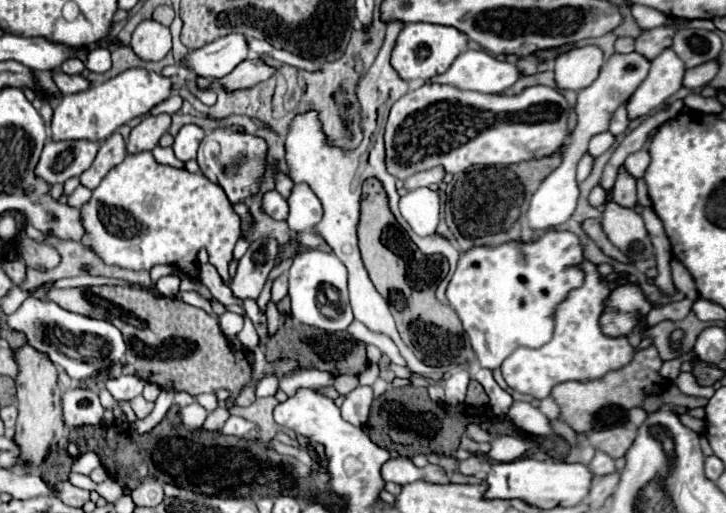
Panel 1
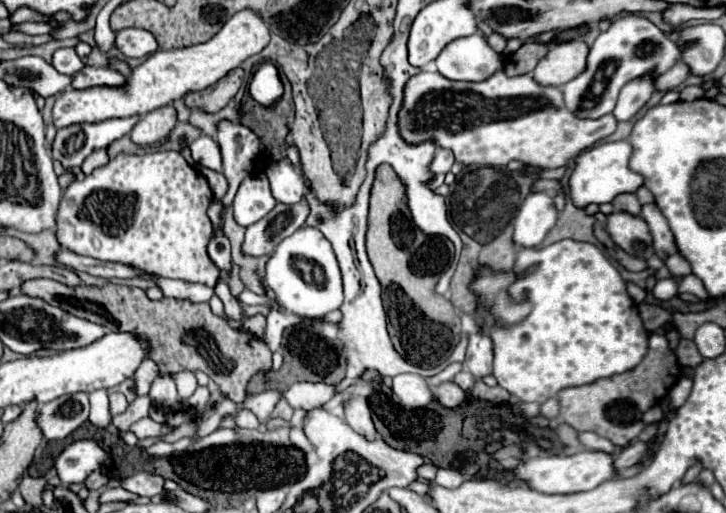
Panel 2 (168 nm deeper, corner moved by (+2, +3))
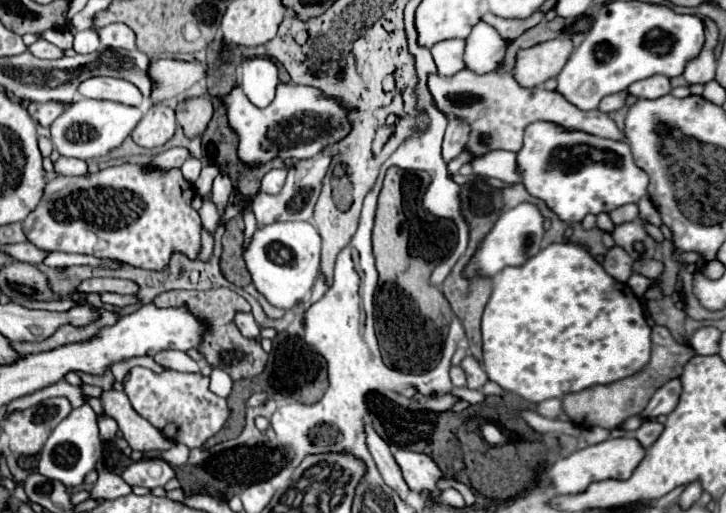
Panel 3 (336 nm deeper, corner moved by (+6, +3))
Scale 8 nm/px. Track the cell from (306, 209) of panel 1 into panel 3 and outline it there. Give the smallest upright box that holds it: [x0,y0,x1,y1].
[259,169,287,195]

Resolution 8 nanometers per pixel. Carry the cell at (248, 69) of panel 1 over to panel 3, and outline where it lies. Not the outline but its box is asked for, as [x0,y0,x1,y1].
[175,93,213,137]

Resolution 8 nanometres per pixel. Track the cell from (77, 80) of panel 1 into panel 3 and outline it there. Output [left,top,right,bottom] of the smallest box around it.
[79,77,143,107]

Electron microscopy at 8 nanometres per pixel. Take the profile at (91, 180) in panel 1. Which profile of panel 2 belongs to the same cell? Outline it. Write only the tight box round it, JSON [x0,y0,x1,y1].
[81,149,109,175]

